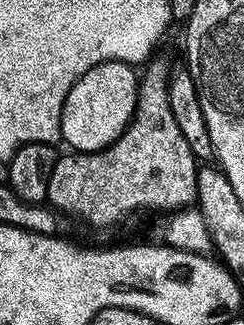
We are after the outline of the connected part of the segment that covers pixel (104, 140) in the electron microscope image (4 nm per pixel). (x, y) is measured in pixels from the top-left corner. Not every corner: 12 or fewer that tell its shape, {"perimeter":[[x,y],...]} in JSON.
{"perimeter":[[106,60],[69,90],[61,140],[102,151],[138,100],[129,63]]}

